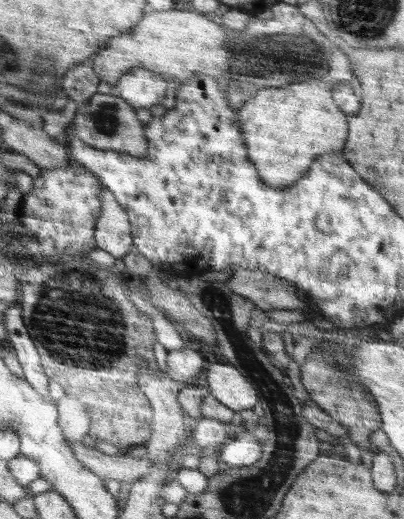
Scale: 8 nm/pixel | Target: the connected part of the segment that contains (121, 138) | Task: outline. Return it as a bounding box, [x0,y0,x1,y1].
[71,93,150,157]

